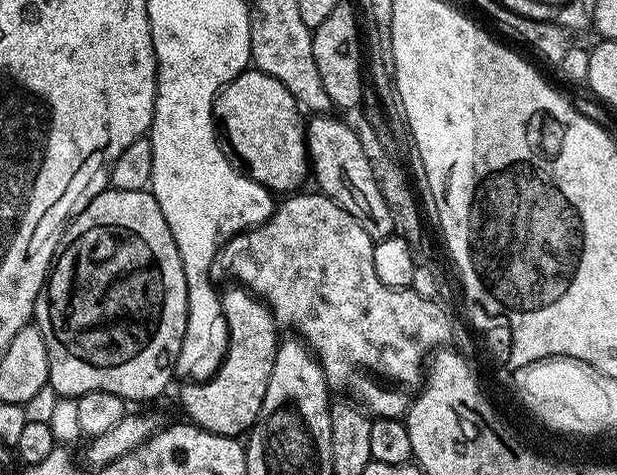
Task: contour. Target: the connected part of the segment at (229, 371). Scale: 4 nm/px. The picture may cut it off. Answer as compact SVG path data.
M234 287L235 289L223 289L223 314L227 324L227 354L221 363L221 367L210 377L208 381L188 381L180 384L179 405L187 412L186 420L192 425L226 437L238 438L246 434L251 426L259 420L261 403L265 399L265 387L269 387L269 379L275 362L275 350L281 344L278 337L275 318L271 310L263 304L249 289Z

